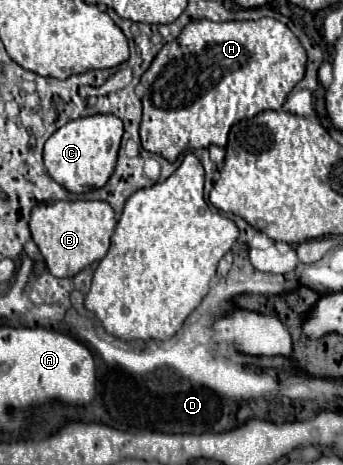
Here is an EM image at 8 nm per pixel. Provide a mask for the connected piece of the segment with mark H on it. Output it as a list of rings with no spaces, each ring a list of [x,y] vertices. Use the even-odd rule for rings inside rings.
[[[199,18],[199,20],[191,20],[181,34],[165,44],[159,54],[155,56],[153,64],[149,66],[149,70],[141,76],[143,88],[145,88],[145,96],[143,96],[143,120],[141,120],[141,144],[147,152],[151,154],[159,154],[163,156],[167,162],[175,162],[179,158],[179,152],[187,152],[187,150],[197,150],[197,148],[207,148],[211,144],[215,146],[225,146],[228,141],[228,135],[231,126],[243,118],[253,118],[255,114],[263,112],[263,110],[279,110],[287,98],[287,94],[293,90],[293,86],[303,78],[305,74],[305,64],[307,64],[307,54],[305,48],[301,46],[301,42],[297,40],[297,36],[279,20],[275,18],[259,18],[259,20],[241,20],[241,22],[211,22],[207,18]]]

